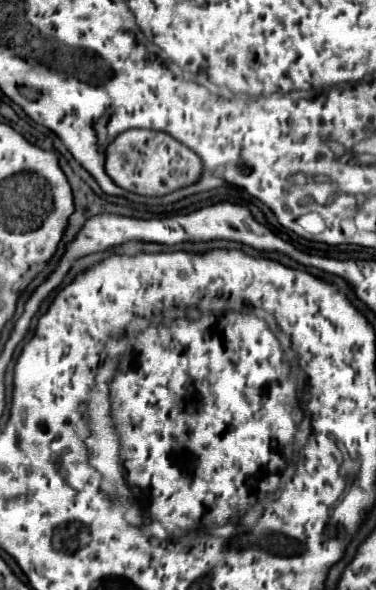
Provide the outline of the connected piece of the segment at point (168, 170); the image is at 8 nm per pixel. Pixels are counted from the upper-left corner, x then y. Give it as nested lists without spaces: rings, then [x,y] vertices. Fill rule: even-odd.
[[[130,129],[118,135],[106,147],[106,173],[110,179],[130,191],[144,197],[164,197],[182,187],[194,185],[202,175],[202,159],[162,131],[146,131],[146,129]]]

